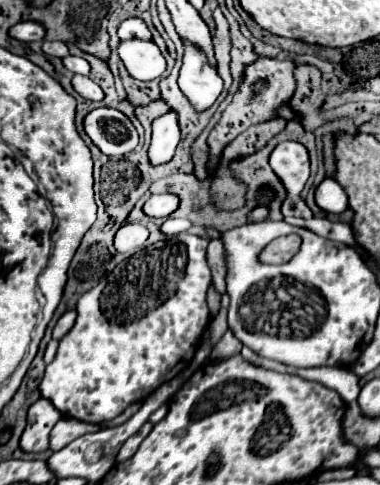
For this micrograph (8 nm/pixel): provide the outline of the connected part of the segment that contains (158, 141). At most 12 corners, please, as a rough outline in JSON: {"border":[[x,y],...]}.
{"border":[[174,109],[152,121],[152,165],[174,157],[180,143]]}

